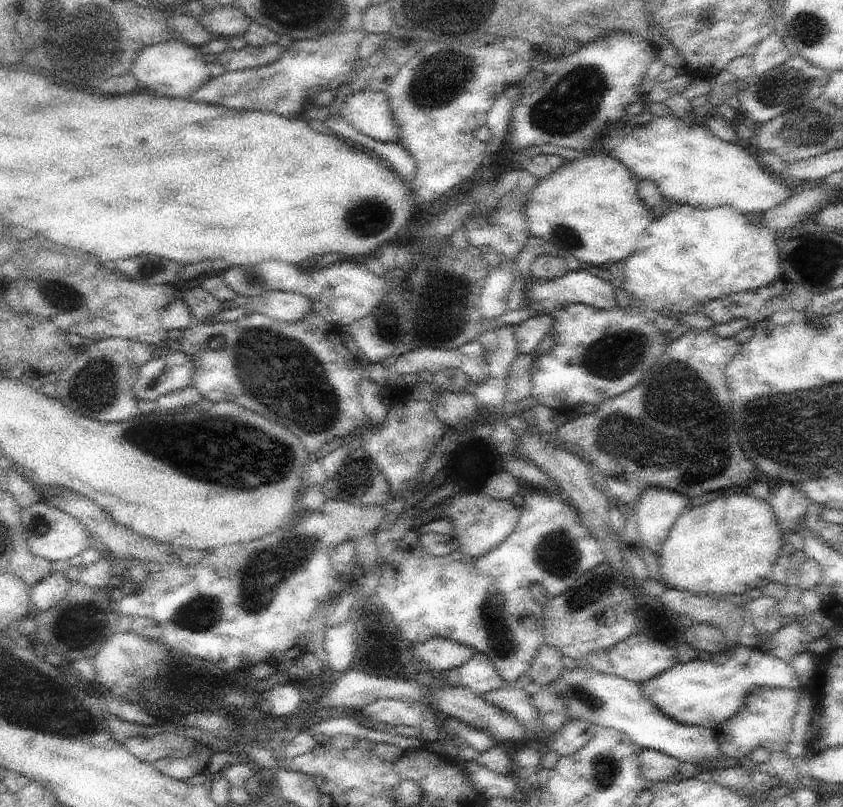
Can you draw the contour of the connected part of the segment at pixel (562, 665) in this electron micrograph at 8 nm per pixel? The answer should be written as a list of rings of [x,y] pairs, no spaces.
[[[543,644],[535,654],[527,676],[531,676],[537,686],[547,686],[553,684],[565,670],[567,662],[563,660],[561,652],[557,648],[551,648],[551,644]]]

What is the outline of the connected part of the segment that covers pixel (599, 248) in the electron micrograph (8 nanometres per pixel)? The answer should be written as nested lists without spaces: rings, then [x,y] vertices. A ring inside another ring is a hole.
[[[601,150],[593,156],[583,156],[579,160],[567,162],[555,174],[539,180],[525,204],[525,218],[531,236],[553,242],[557,248],[567,250],[577,262],[591,264],[595,268],[609,268],[615,262],[625,262],[633,254],[645,228],[649,228],[657,216],[649,210],[645,200],[641,200],[637,176],[621,160]]]

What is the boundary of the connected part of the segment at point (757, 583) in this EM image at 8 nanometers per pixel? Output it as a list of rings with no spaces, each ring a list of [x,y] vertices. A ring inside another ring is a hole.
[[[739,492],[731,496],[719,496],[711,502],[705,502],[701,506],[691,506],[675,520],[663,548],[659,554],[659,574],[665,578],[665,586],[669,590],[681,590],[691,594],[705,594],[711,592],[715,596],[719,594],[743,594],[753,588],[763,588],[771,582],[773,566],[779,558],[783,538],[781,538],[781,524],[769,504],[769,500],[759,500],[753,494]]]

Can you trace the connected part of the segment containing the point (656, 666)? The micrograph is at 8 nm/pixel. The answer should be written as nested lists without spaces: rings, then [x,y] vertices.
[[[633,632],[629,640],[615,644],[615,648],[609,650],[609,658],[617,676],[637,684],[655,680],[679,662],[677,650],[671,650],[637,632]]]

